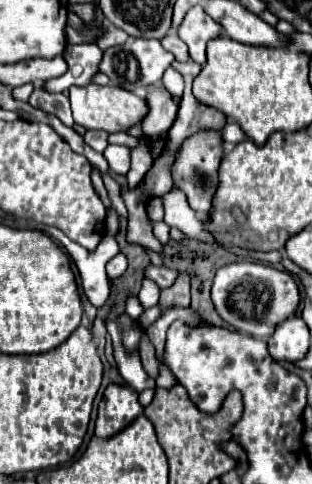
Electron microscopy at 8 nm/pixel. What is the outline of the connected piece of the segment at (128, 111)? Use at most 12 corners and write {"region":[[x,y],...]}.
{"region":[[117,86],[71,88],[75,122],[109,134],[141,124],[145,98]]}

